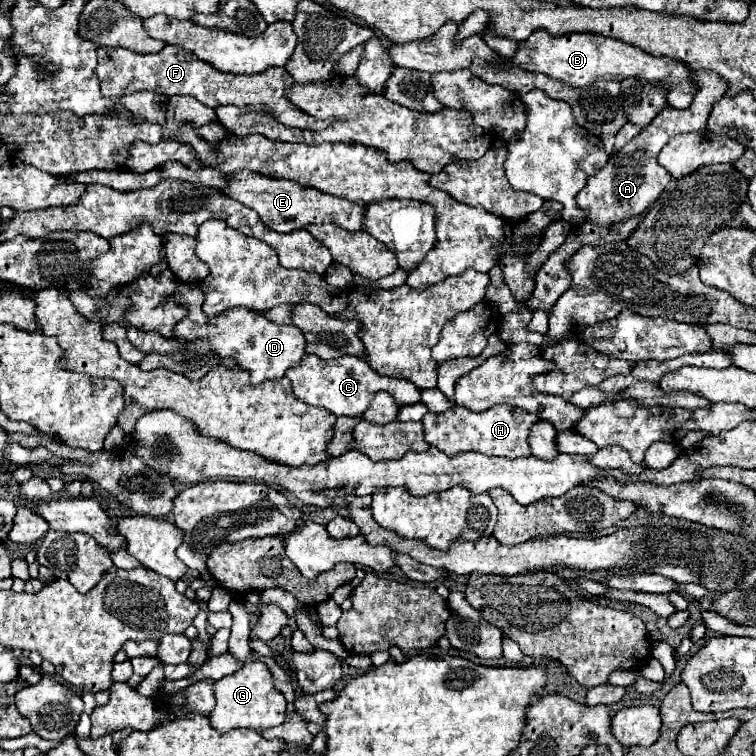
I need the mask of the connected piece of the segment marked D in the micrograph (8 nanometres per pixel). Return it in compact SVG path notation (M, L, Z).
M188 283L180 285L180 293L176 295L176 299L180 301L180 305L188 309L188 315L176 325L174 335L184 337L186 341L206 339L220 357L234 357L242 369L250 371L252 383L284 377L286 369L298 365L304 355L306 339L296 325L274 325L266 317L244 307L228 309L226 313L216 317L204 317L202 313L204 295L196 285Z

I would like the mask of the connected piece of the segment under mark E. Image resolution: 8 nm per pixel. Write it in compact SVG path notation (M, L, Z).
M240 169L240 173L226 173L226 177L228 177L228 185L222 189L222 193L240 201L242 205L254 209L260 215L262 223L268 229L274 229L278 233L292 233L292 231L304 229L306 225L320 225L320 223L334 223L352 233L362 229L364 205L360 205L360 203L324 195L318 189L302 187L294 181L262 177L248 169Z

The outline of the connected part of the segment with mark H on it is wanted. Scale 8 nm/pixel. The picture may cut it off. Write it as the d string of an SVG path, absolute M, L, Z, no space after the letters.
M494 405L480 413L474 413L466 407L452 407L444 413L426 413L422 425L424 425L426 441L450 457L466 451L476 451L494 457L518 459L518 457L530 457L528 435L530 435L530 427L536 421L538 415L534 413L510 405Z

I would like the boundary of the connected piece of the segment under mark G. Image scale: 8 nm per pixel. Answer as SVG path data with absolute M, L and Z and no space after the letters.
M258 659L252 663L246 663L236 673L226 675L220 681L216 681L214 699L216 699L216 707L210 711L208 719L210 719L210 725L218 733L228 733L230 729L236 729L236 727L262 731L262 729L280 725L286 717L286 699L280 691L274 689L272 673Z

